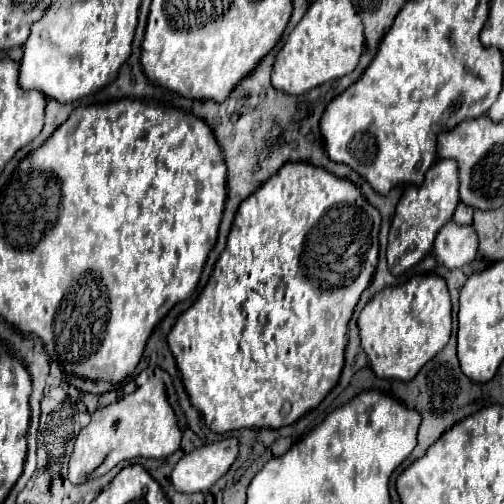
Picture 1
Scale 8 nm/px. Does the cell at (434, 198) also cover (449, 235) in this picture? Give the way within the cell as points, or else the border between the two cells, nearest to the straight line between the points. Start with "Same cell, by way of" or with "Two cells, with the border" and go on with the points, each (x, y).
Two cells, with the border (432, 252), (434, 240), (435, 237), (438, 235), (439, 229), (442, 229), (443, 225), (446, 225), (452, 219)

